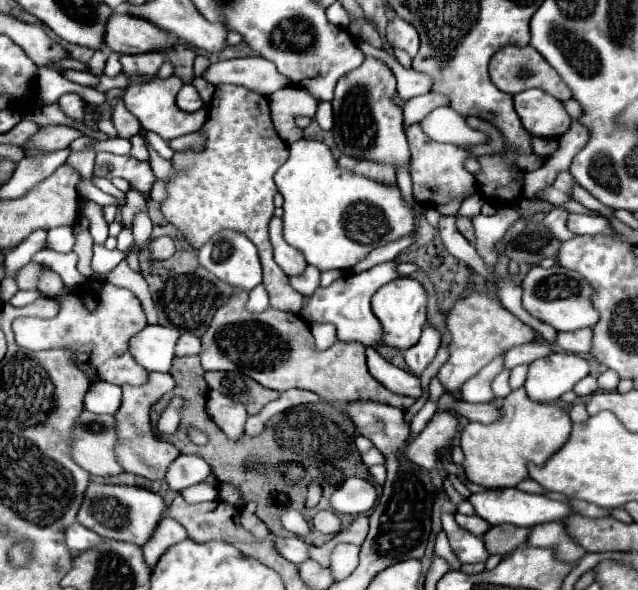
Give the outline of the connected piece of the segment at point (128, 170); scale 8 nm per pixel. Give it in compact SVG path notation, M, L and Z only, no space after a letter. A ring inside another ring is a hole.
M97 153L95 157L95 177L123 177L131 183L133 189L141 189L143 193L149 193L151 185L155 183L155 175L147 161L139 161L133 157L119 157L111 153Z

